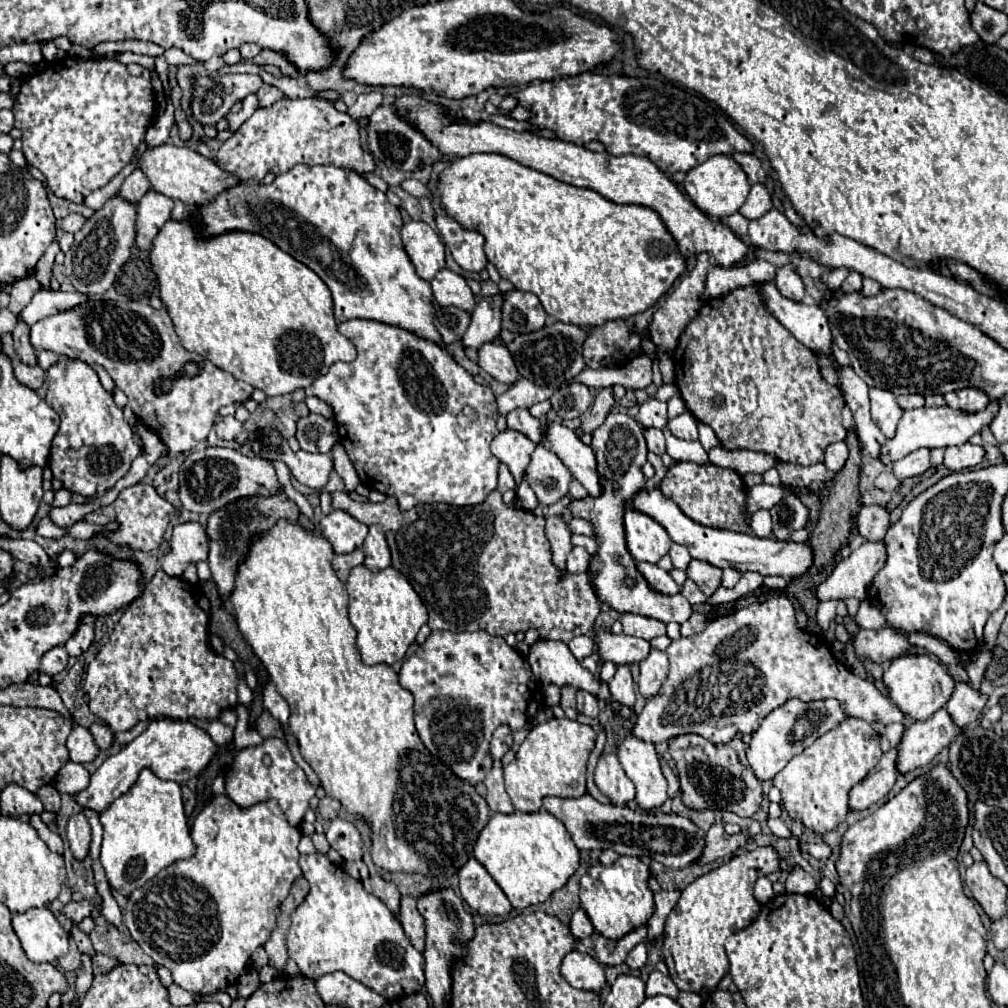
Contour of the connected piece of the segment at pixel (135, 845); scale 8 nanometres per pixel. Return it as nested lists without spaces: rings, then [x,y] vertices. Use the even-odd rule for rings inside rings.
[[[148,767],[140,771],[138,781],[124,795],[114,799],[100,813],[100,823],[104,827],[100,863],[108,883],[124,897],[174,861],[188,859],[196,853],[182,807],[180,785],[176,781],[158,779]]]

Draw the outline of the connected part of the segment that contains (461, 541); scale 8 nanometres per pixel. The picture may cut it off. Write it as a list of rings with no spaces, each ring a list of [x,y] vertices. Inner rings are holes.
[[[344,491],[332,493],[332,505],[336,509],[346,509],[362,523],[380,523],[384,527],[386,541],[392,551],[392,567],[396,567],[420,595],[428,609],[430,629],[484,629],[490,635],[504,637],[506,633],[518,633],[536,627],[540,637],[568,643],[572,637],[588,633],[600,615],[602,603],[590,585],[592,577],[588,573],[566,573],[566,577],[560,579],[558,569],[550,561],[552,553],[544,535],[544,517],[536,517],[524,509],[508,507],[498,491],[492,491],[484,503],[474,507],[434,503],[400,511],[396,497],[386,497],[384,503],[356,503]]]

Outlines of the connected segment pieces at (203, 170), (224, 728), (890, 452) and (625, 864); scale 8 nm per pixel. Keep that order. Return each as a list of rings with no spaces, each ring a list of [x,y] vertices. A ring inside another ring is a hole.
[[[168,143],[158,145],[154,149],[146,149],[140,163],[138,163],[138,167],[146,169],[146,175],[150,177],[152,189],[158,189],[160,193],[166,193],[172,199],[180,199],[190,207],[208,205],[224,189],[230,189],[230,187],[238,185],[238,179],[234,179],[234,175],[220,169],[214,161],[206,159],[198,151],[188,149],[188,147],[168,145]]]
[[[188,719],[188,721],[192,721],[194,725],[206,729],[218,745],[224,745],[224,743],[232,741],[232,727],[228,727],[228,725],[220,723],[220,721],[212,721],[212,723],[202,723],[202,721],[194,721],[194,719]]]
[[[992,399],[986,409],[976,411],[976,413],[968,413],[968,411],[962,411],[962,409],[952,409],[948,405],[946,407],[922,407],[922,409],[904,411],[902,421],[898,423],[896,437],[886,441],[886,449],[882,449],[880,461],[884,465],[890,465],[890,463],[902,459],[904,455],[908,455],[908,453],[912,453],[914,449],[920,449],[920,447],[932,449],[932,447],[964,445],[974,433],[980,433],[984,427],[990,425],[990,421],[998,413],[998,407],[1000,407],[1000,401]]]
[[[620,857],[614,865],[620,867],[620,877],[612,881],[602,881],[608,867],[594,865],[580,879],[580,901],[582,909],[588,913],[594,929],[604,937],[624,937],[630,929],[644,925],[654,913],[654,895],[648,889],[650,869],[638,857]]]

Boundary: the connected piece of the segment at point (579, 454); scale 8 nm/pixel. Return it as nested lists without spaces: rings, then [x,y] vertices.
[[[562,423],[544,425],[544,441],[560,457],[560,461],[570,469],[570,473],[586,487],[592,497],[598,497],[600,483],[596,473],[594,451],[580,441],[576,431]]]

